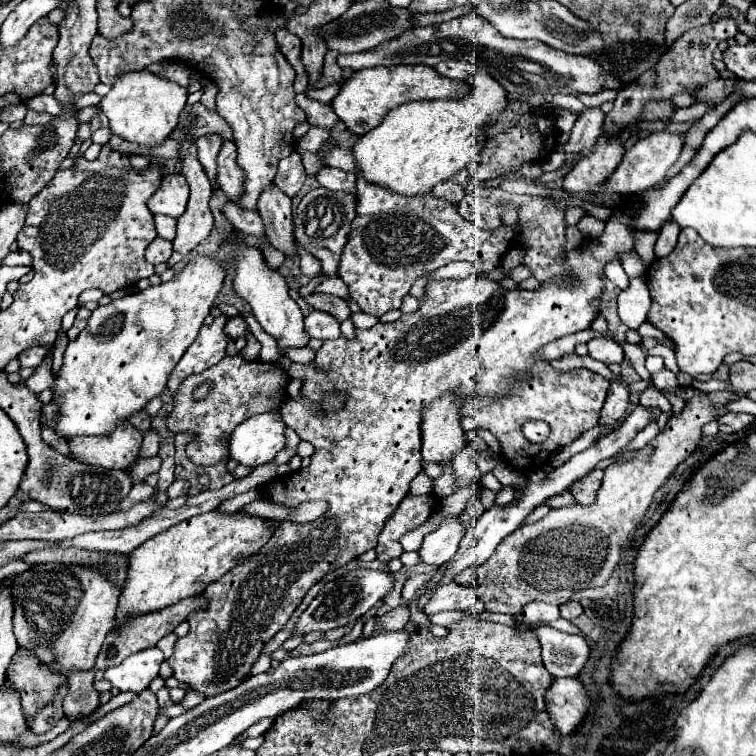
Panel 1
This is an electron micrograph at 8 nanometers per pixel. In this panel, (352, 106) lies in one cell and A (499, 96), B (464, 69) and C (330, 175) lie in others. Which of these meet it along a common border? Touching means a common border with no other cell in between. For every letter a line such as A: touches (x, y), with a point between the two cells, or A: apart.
A: touches (416, 100)
B: touches (448, 76)
C: apart

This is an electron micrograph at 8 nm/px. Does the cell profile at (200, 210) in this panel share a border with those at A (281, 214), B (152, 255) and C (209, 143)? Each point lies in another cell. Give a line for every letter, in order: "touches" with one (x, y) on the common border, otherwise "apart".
A: apart
B: touches (172, 251)
C: touches (202, 165)

